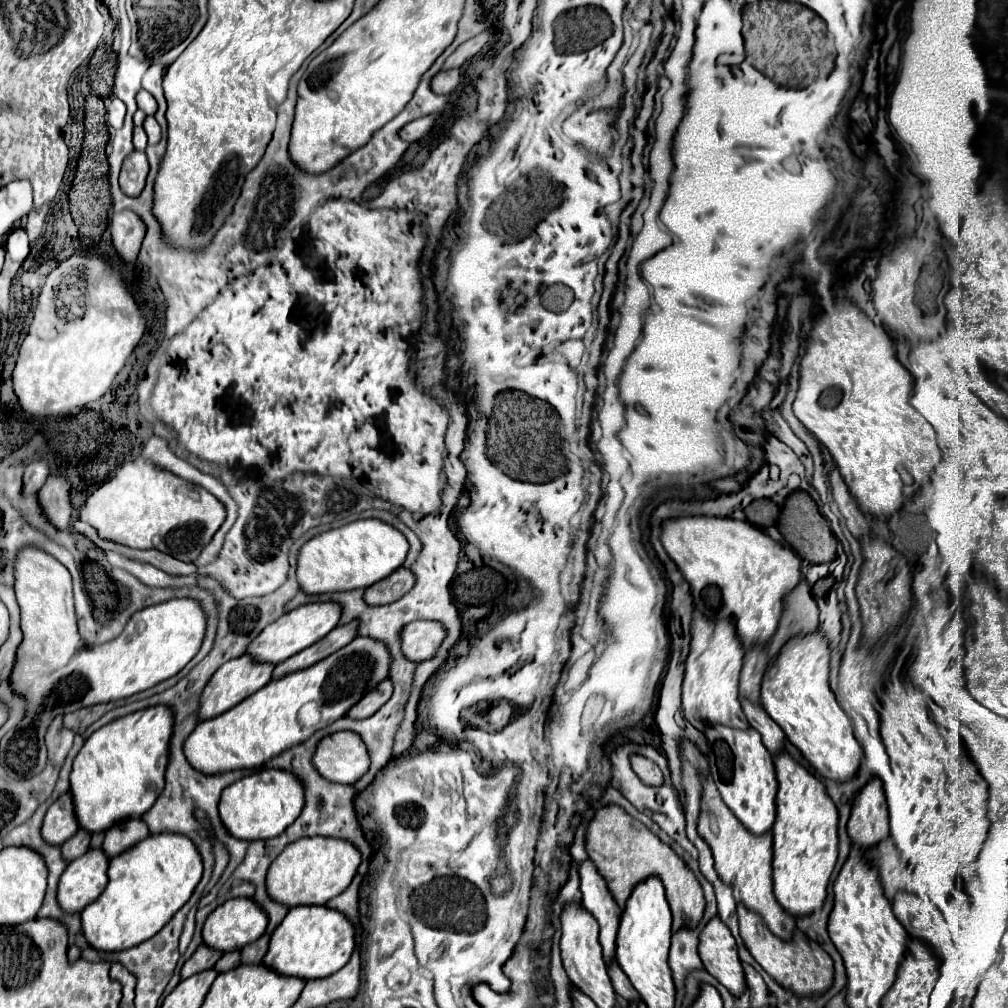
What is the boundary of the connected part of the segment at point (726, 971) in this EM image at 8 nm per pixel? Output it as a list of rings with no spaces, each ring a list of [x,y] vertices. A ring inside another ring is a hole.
[[[713,918],[703,928],[699,942],[699,956],[705,970],[713,978],[717,978],[735,998],[739,998],[745,992],[747,982],[743,966],[737,956],[735,938],[719,918]]]

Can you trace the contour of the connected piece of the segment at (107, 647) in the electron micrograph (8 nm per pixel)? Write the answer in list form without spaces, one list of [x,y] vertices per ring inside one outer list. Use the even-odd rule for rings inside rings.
[[[23,546],[17,552],[13,590],[21,608],[23,642],[17,652],[17,664],[13,668],[11,686],[15,692],[23,694],[29,700],[29,710],[23,724],[1,740],[1,764],[9,768],[11,776],[17,778],[31,778],[45,770],[47,748],[43,736],[47,732],[49,722],[57,714],[67,714],[85,706],[129,698],[137,692],[149,690],[155,684],[175,676],[195,658],[207,632],[207,614],[203,612],[201,602],[197,602],[195,598],[173,598],[135,612],[119,638],[95,648],[85,648],[85,644],[77,634],[77,624],[75,624],[71,574],[57,558],[49,556],[45,550],[39,550],[35,546],[33,548]]]

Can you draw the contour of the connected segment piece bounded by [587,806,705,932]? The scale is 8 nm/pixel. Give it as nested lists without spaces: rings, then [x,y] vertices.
[[[605,806],[597,810],[595,820],[589,824],[587,832],[587,852],[597,866],[597,872],[605,878],[607,888],[619,908],[625,908],[637,884],[645,882],[649,876],[657,876],[667,890],[667,900],[673,912],[673,932],[681,928],[697,928],[697,924],[701,922],[705,912],[705,896],[695,874],[669,846],[653,836],[645,824],[631,818],[623,808]]]

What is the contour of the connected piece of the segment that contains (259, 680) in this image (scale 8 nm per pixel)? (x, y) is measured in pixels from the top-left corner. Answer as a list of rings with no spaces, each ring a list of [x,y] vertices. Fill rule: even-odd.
[[[243,654],[235,660],[229,660],[225,666],[219,668],[219,672],[213,674],[213,680],[209,680],[209,684],[205,686],[205,692],[201,696],[201,712],[199,712],[201,720],[219,716],[223,712],[227,712],[229,708],[233,708],[235,704],[243,702],[245,698],[249,698],[251,694],[255,694],[257,690],[267,686],[271,682],[271,674],[273,674],[273,664],[257,662],[251,654]]]

